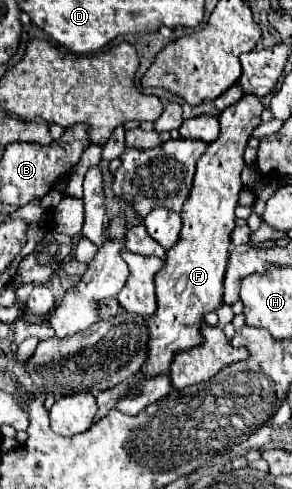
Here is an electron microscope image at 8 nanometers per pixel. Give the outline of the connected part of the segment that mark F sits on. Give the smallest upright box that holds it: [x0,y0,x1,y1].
[141,96,263,378]

